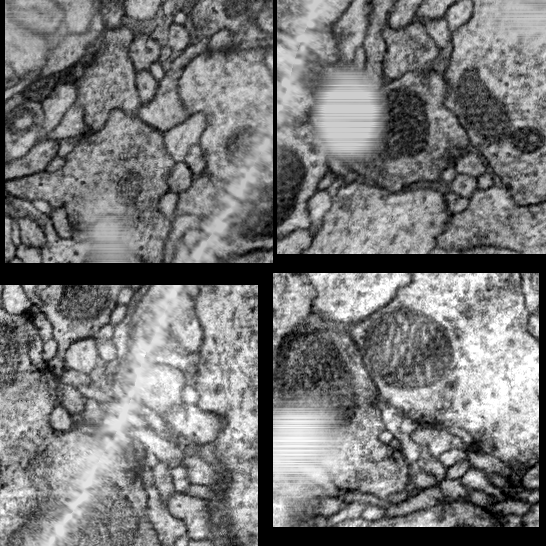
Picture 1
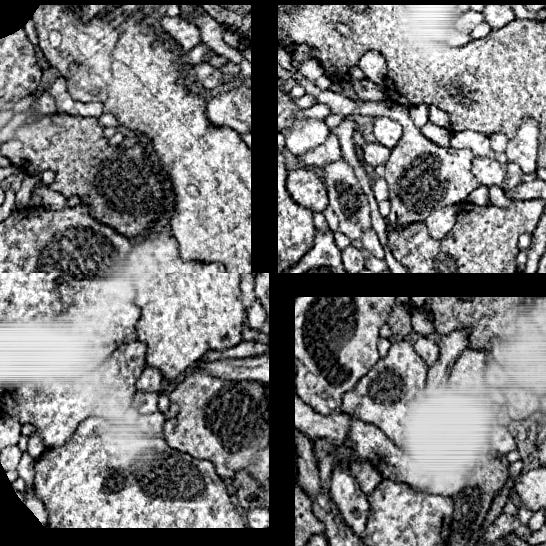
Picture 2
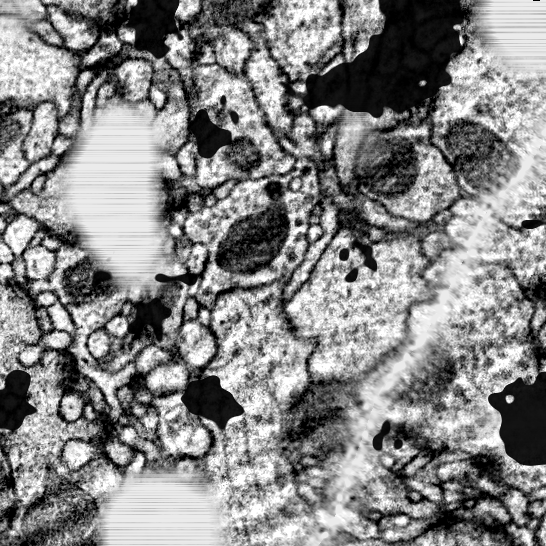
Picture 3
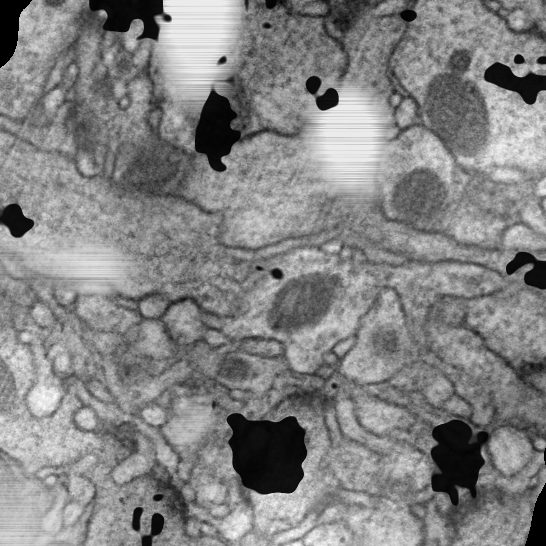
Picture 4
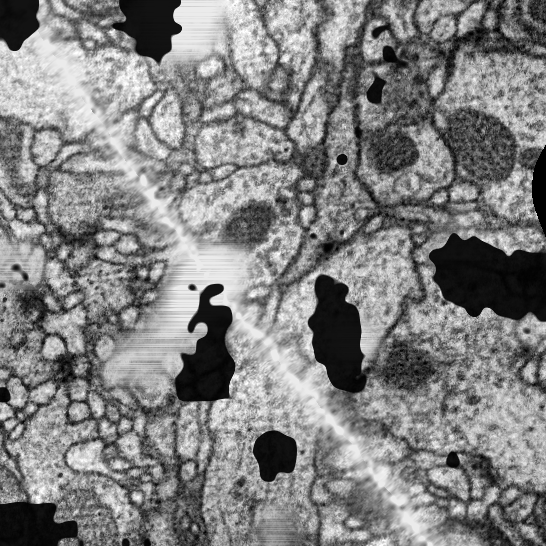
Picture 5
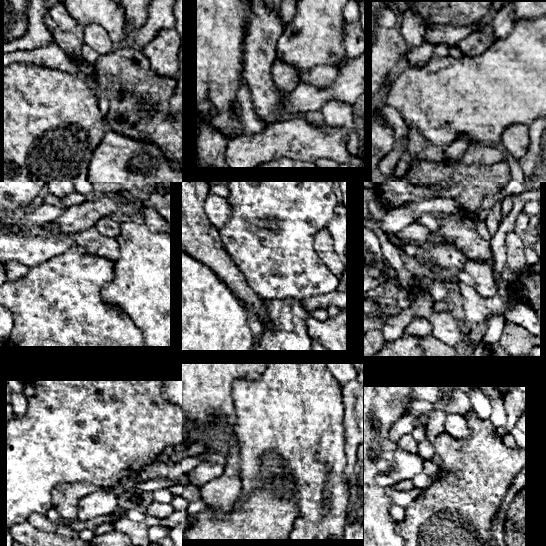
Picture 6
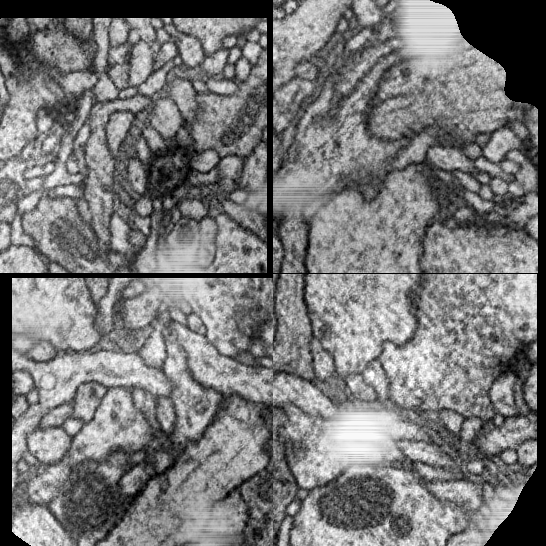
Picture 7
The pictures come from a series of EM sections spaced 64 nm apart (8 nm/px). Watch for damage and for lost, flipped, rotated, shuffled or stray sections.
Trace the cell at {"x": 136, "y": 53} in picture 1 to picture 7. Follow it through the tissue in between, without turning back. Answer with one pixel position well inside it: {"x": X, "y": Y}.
{"x": 29, "y": 286}

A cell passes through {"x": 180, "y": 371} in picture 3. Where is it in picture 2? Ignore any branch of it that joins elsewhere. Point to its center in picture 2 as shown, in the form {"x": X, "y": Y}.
{"x": 305, "y": 134}

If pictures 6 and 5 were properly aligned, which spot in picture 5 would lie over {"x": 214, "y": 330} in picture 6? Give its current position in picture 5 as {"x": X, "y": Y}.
{"x": 305, "y": 334}

